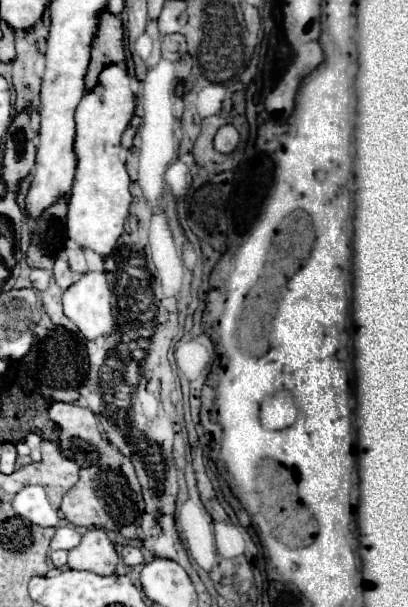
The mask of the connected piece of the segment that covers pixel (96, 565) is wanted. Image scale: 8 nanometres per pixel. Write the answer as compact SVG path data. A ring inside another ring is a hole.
M88 529L78 547L68 551L68 567L96 575L114 575L118 553L104 529Z

